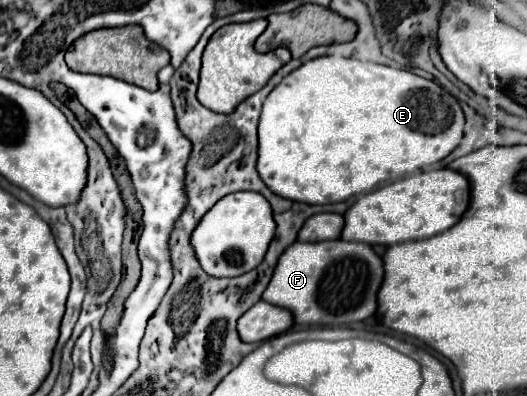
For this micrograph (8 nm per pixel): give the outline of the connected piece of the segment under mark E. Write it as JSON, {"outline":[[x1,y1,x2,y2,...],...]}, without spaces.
{"outline":[[321,56,287,74,265,98,257,130,257,172,265,186,281,198,305,204,335,204,443,160,461,142,463,124,459,102,431,80,375,62]]}

